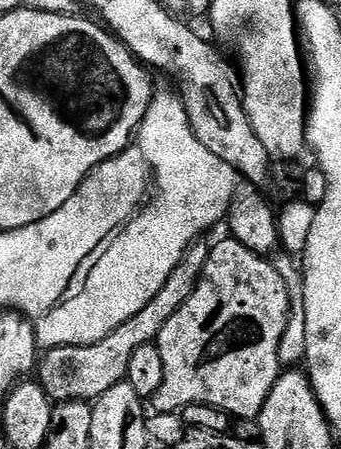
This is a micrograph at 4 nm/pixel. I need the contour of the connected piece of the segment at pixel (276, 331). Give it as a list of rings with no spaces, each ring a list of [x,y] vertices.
[[[224,238],[224,240],[214,241],[211,244],[209,258],[205,262],[205,270],[201,270],[201,278],[197,282],[193,294],[189,294],[189,302],[185,302],[185,306],[181,306],[181,310],[177,310],[177,314],[173,314],[173,318],[169,318],[169,322],[165,322],[165,327],[161,329],[157,343],[161,350],[161,362],[165,365],[165,382],[153,398],[154,411],[179,414],[184,411],[182,408],[187,408],[190,404],[204,404],[207,408],[220,408],[221,411],[232,412],[235,416],[258,417],[259,411],[263,409],[265,398],[269,398],[273,386],[279,381],[281,375],[277,346],[281,346],[281,334],[285,334],[290,320],[291,299],[289,298],[289,290],[285,286],[281,274],[277,274],[274,263],[266,255],[249,250],[245,246],[241,246],[241,242],[236,240]]]

